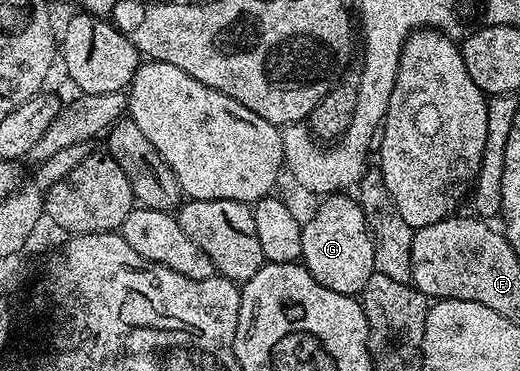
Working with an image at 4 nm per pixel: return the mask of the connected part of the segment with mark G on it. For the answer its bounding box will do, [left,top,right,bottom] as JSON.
[300,193,375,297]

